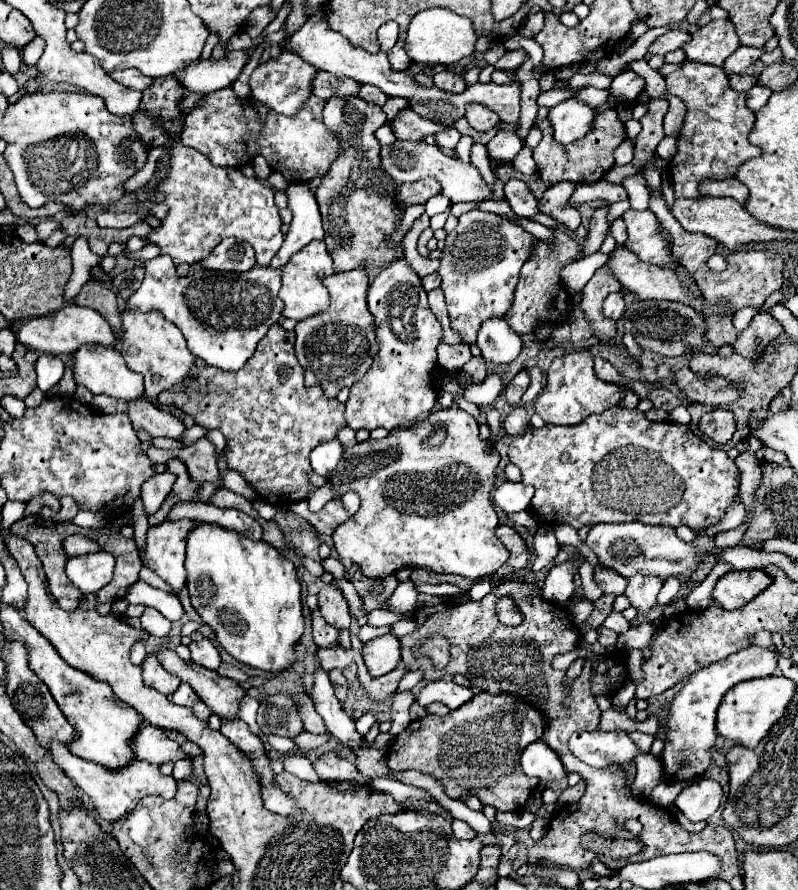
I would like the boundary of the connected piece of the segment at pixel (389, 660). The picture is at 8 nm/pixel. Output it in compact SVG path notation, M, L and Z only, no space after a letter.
M392 634L374 638L364 644L362 650L364 662L368 666L370 676L382 676L392 672L400 662L400 644L398 638Z

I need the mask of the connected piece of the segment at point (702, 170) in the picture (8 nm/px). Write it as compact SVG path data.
M684 62L680 70L666 76L666 84L668 92L678 96L688 108L678 136L678 152L668 164L672 188L676 198L700 200L700 182L734 178L744 162L760 156L762 150L748 142L748 134L754 126L754 112L746 108L746 94L734 92L726 72L718 66Z

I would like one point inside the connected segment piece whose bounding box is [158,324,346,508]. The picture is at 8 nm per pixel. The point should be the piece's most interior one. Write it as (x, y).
(272, 422)

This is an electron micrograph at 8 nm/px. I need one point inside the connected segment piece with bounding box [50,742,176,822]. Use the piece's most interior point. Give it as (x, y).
(113, 794)

